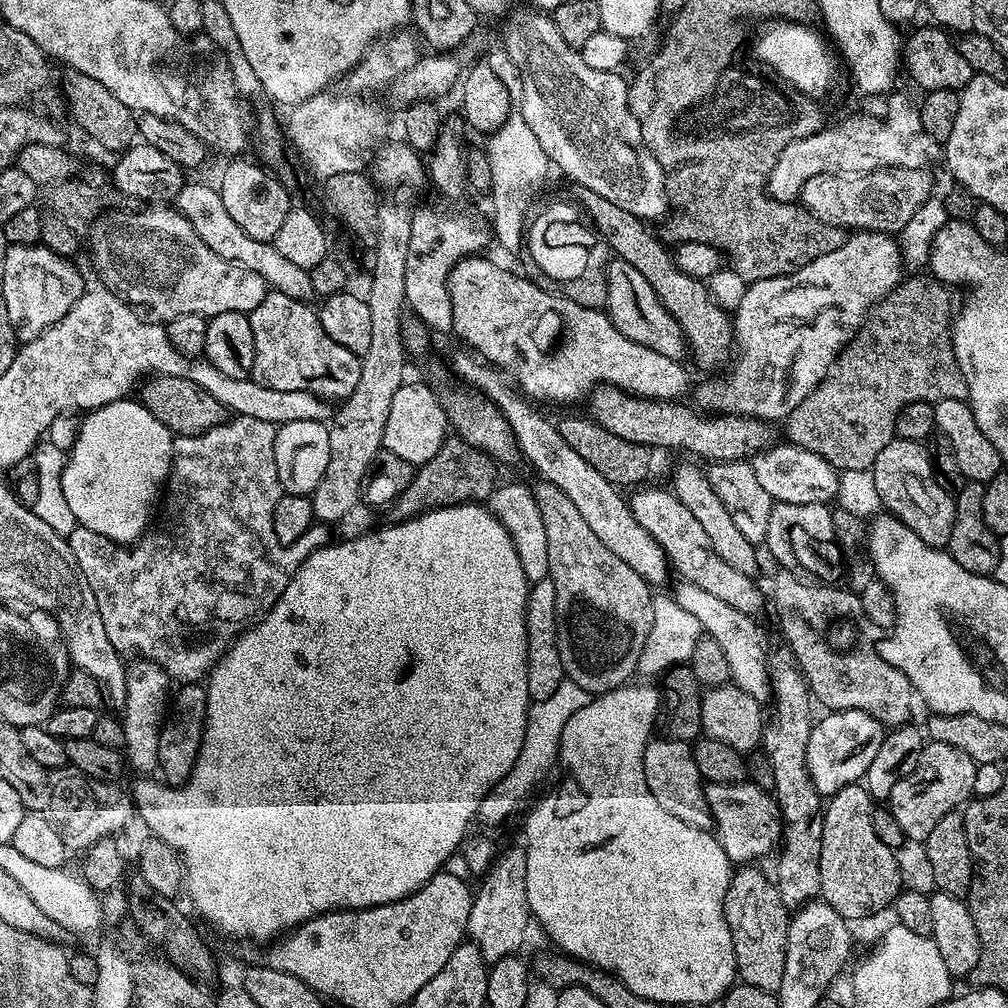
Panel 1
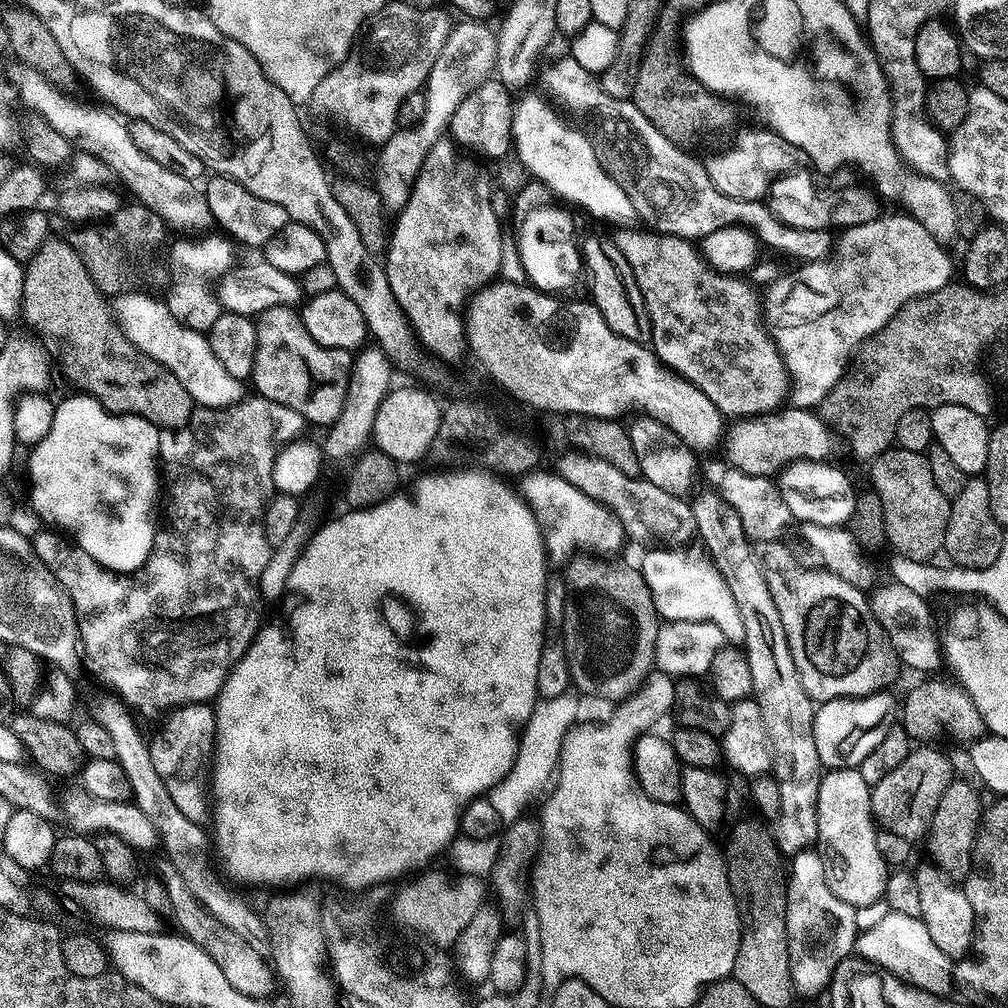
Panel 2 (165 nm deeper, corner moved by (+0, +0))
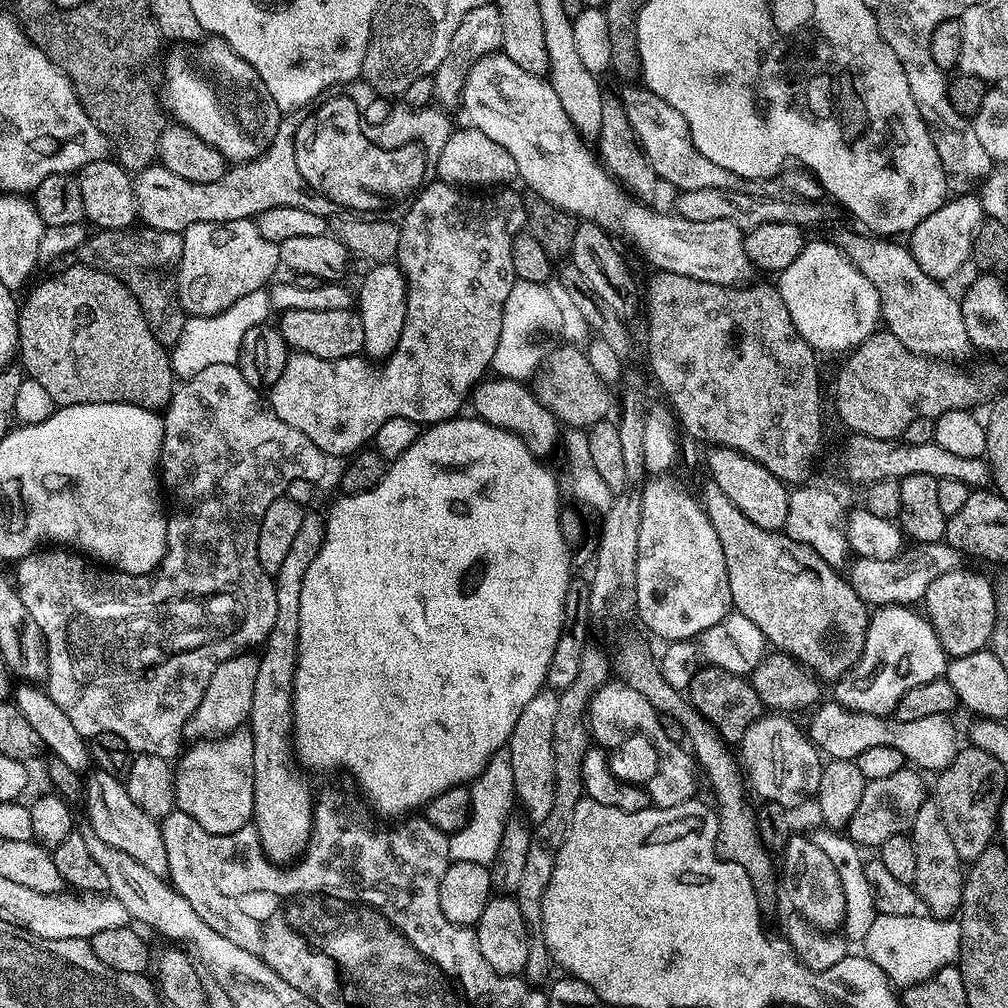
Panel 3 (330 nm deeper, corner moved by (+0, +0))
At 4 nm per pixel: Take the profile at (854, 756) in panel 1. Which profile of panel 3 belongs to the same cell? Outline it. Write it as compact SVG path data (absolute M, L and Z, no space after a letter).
M902 604L877 607L869 615L866 642L851 674L835 681L835 703L851 712L891 717L906 690L922 682L934 682L945 675L949 657L940 645L931 622L917 609Z

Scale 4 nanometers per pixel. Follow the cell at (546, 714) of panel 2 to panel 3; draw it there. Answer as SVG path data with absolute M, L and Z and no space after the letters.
M507 747L499 748L489 759L482 774L471 781L472 813L468 824L460 831L448 836L448 859L458 862L478 862L491 865L494 854L498 854L498 842L502 842L504 828L510 822L508 816L514 812L516 791L514 770L510 770Z

